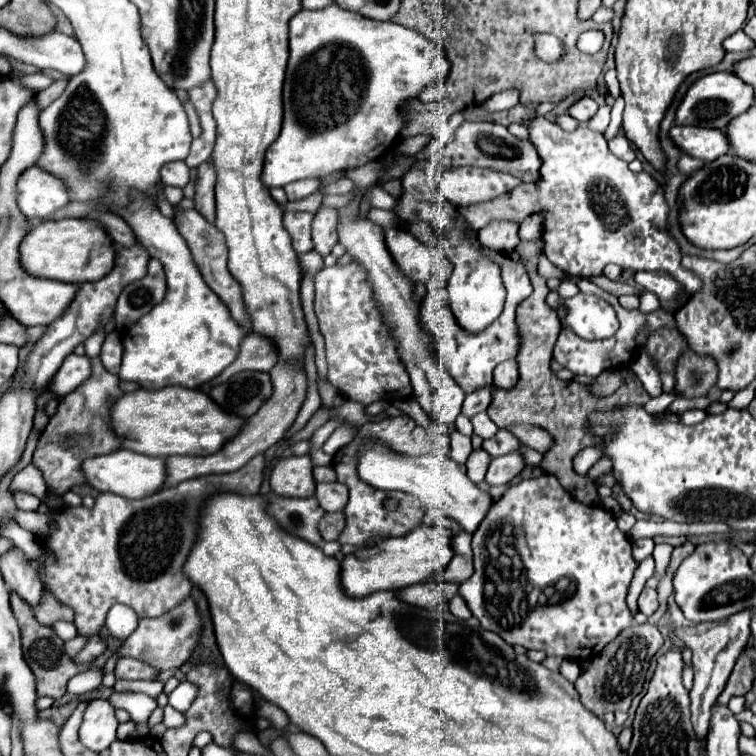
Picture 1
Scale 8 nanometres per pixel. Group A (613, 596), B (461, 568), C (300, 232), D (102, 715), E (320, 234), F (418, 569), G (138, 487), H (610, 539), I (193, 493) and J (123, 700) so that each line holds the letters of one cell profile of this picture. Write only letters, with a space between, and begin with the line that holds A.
A H
B
C
D
E
F
G
I
J

